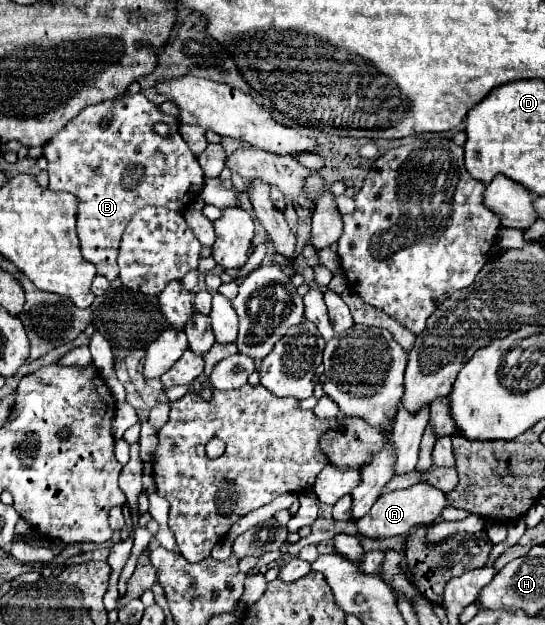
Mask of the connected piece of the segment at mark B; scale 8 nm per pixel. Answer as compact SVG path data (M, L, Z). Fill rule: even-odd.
M142 93L136 95L124 95L120 99L110 99L98 105L86 107L72 123L68 123L58 135L44 145L44 157L48 159L48 177L50 177L50 191L66 191L78 197L78 209L76 209L76 233L82 247L82 257L96 265L98 275L106 277L108 281L114 281L118 277L118 245L122 239L122 233L132 219L132 215L146 205L160 205L172 211L184 209L190 201L194 201L202 187L204 187L204 171L198 165L196 155L188 149L184 139L180 137L180 121L174 115L162 113L152 101L148 101ZM112 113L112 123L102 129L100 119ZM164 121L170 125L172 135L160 137L154 131L154 123Z

